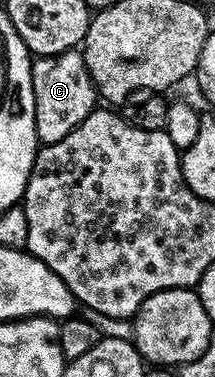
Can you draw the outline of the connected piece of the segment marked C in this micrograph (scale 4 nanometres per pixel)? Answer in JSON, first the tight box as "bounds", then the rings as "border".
{"bounds":[32,50,100,144],"border":[[[81,50],[59,55],[44,55],[32,63],[32,89],[36,105],[36,133],[43,144],[55,143],[76,129],[95,110],[100,96],[88,73],[85,54]]]}

